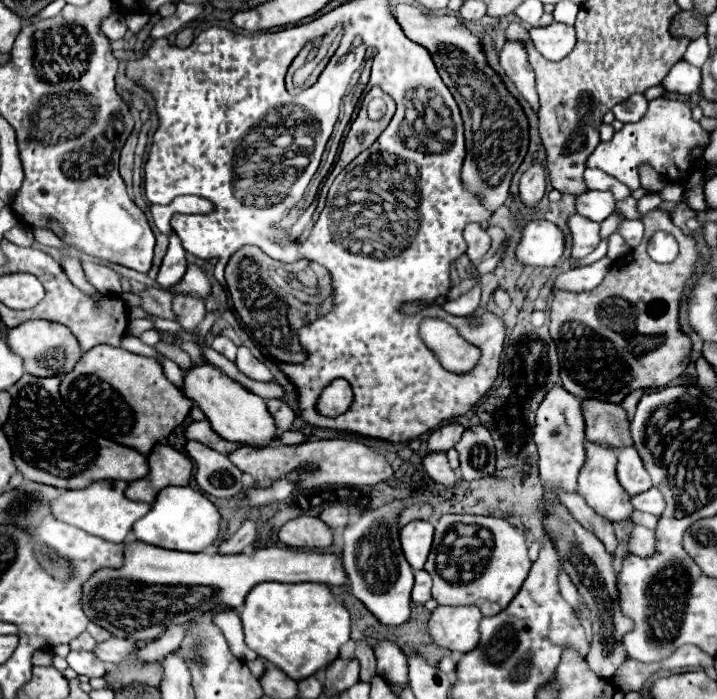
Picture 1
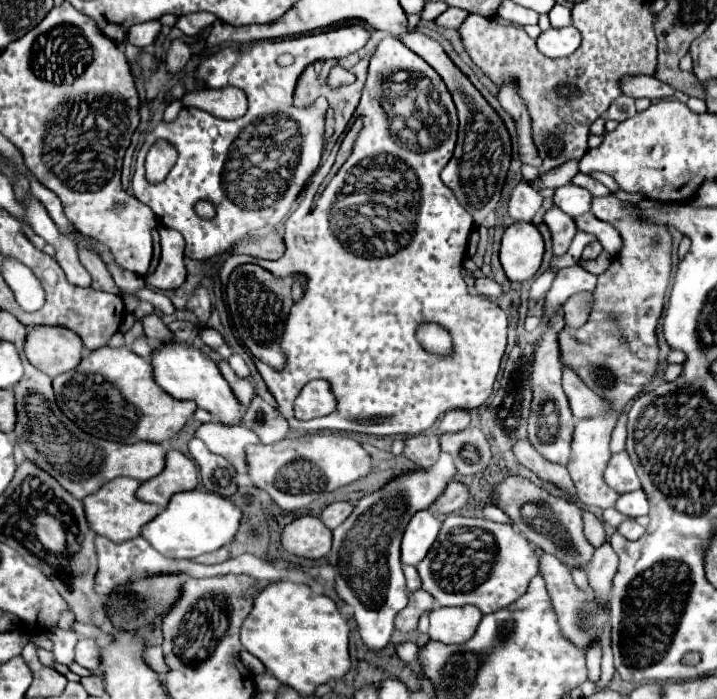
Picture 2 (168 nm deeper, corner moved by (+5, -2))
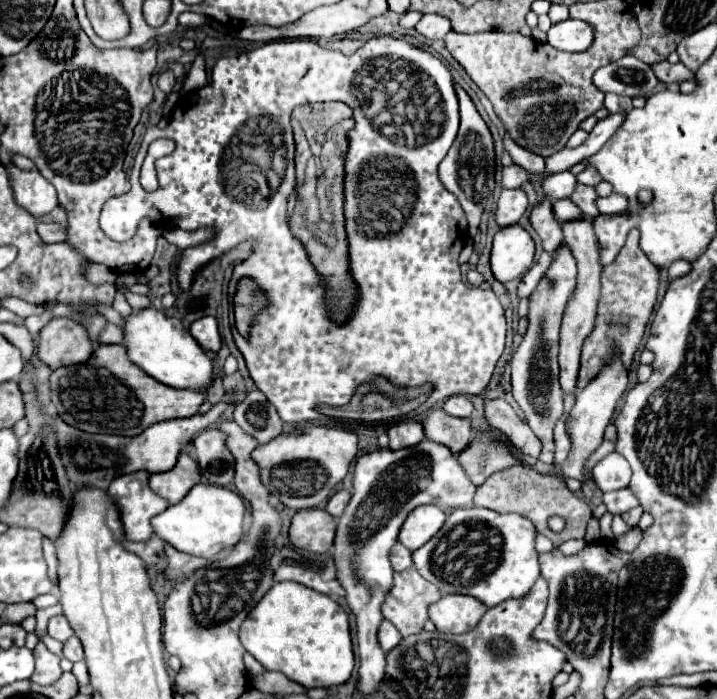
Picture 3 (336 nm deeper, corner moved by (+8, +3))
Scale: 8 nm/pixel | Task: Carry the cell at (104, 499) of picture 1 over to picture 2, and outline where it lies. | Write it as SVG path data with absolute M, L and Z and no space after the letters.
M119 477L119 479L113 479L109 483L105 483L99 491L87 495L81 503L83 503L83 509L85 509L89 529L95 531L101 537L107 537L113 543L123 543L127 539L139 537L141 527L145 523L149 523L155 515L159 515L161 507L155 507L151 503L143 503L143 501L135 499L137 487L139 487L139 483L135 479Z

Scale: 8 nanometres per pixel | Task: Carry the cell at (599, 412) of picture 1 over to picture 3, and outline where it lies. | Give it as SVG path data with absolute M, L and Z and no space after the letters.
M586 218L570 220L570 222L560 222L562 232L564 232L564 242L572 246L572 254L578 262L578 288L576 294L572 296L572 302L568 302L568 310L564 312L562 320L562 330L560 330L560 384L564 392L574 392L576 390L576 376L580 368L580 352L584 338L592 332L594 320L596 320L596 304L600 298L600 258L596 250L596 236L592 234L592 224Z

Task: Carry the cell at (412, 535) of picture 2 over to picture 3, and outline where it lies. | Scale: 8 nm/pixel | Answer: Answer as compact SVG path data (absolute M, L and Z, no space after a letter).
M420 506L408 514L406 522L400 528L398 540L408 546L410 550L416 550L420 544L426 544L444 524L446 514L438 506Z

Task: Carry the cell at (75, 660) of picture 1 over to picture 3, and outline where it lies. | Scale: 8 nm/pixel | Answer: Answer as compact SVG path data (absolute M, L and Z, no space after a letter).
M54 616L48 622L48 634L54 636L56 640L60 640L60 642L66 642L74 634L74 630L70 628L70 624L64 616Z

